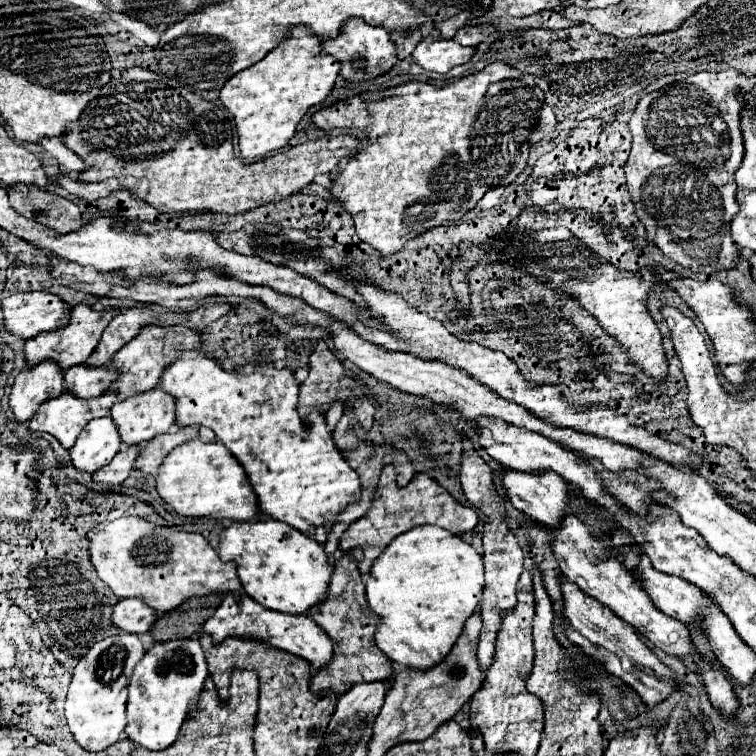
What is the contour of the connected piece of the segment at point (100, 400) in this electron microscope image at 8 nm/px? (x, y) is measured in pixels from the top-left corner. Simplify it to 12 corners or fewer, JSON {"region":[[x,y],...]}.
{"region":[[70,392],[44,402],[30,432],[66,450],[90,420],[108,416],[116,394],[82,400]]}

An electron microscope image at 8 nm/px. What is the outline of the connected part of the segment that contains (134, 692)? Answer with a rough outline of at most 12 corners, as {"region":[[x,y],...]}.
{"region":[[198,640],[156,642],[128,684],[126,736],[176,742],[208,664]]}

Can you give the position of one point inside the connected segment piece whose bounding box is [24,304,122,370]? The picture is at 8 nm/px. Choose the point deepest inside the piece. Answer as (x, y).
(72, 345)

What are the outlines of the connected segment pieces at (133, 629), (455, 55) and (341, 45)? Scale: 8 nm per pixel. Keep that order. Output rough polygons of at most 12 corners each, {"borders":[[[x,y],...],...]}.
{"borders":[[[138,598],[118,600],[112,624],[130,634],[148,632],[156,618]],[[434,28],[414,50],[414,60],[446,74],[466,64],[476,48],[444,40]],[[346,20],[322,48],[348,82],[386,74],[396,46],[380,26]]]}

